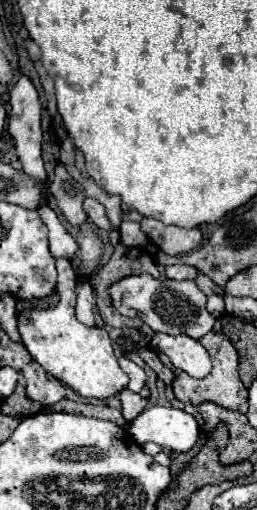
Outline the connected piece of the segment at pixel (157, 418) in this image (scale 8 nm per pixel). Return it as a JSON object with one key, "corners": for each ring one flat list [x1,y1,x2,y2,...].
{"corners":[[154,405,130,421,128,433,139,445,152,441,170,451,190,451,198,441,200,425,182,409]]}

